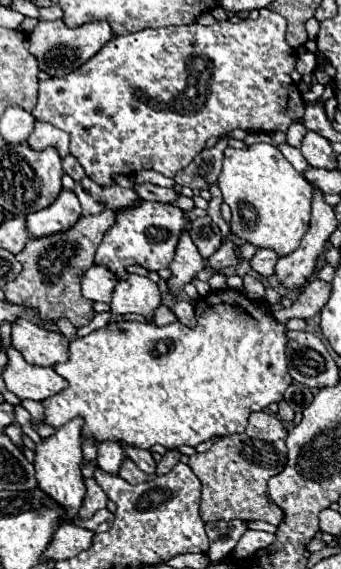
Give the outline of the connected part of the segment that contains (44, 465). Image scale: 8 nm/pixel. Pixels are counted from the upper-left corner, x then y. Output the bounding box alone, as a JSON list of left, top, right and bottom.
[36,419,86,521]

